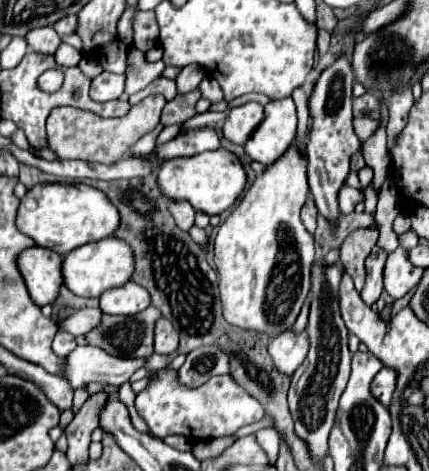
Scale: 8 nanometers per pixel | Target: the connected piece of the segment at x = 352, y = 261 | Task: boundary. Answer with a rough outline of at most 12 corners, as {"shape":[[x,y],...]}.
{"shape":[[372,228],[352,232],[340,246],[340,260],[362,288],[364,260],[378,240]]}

